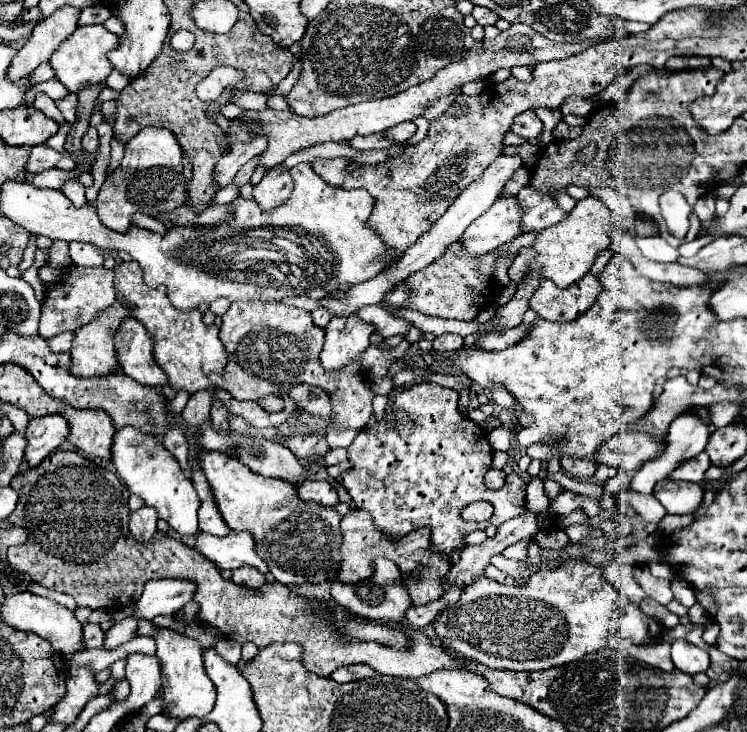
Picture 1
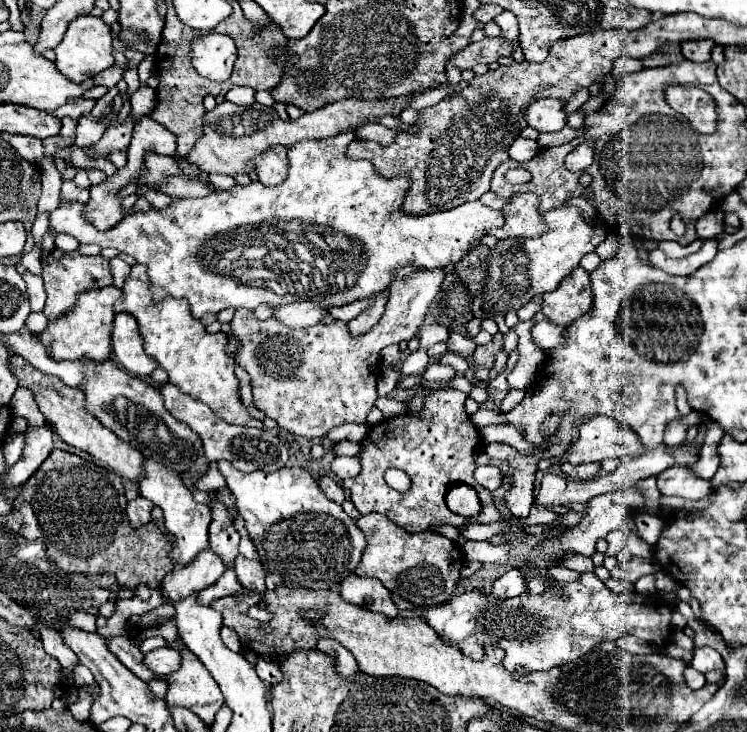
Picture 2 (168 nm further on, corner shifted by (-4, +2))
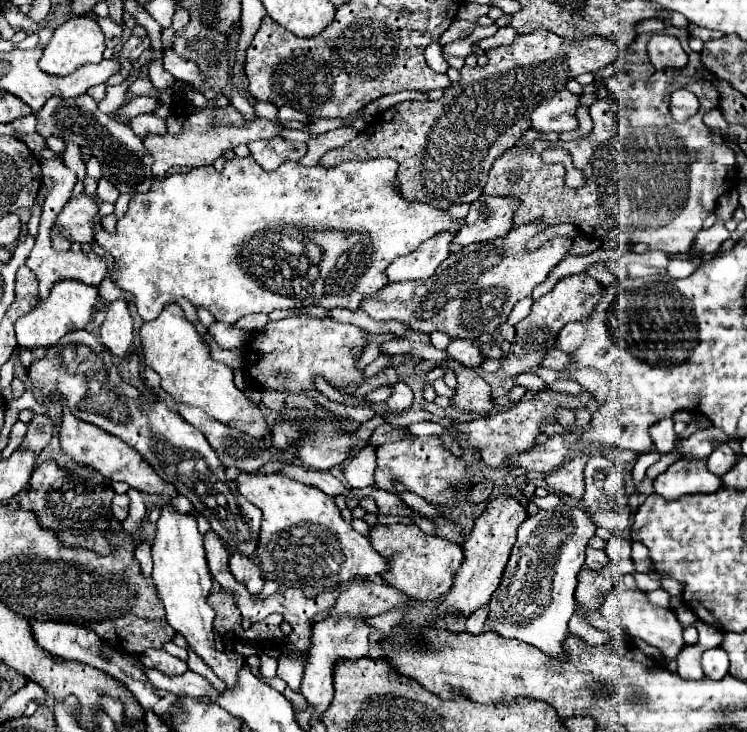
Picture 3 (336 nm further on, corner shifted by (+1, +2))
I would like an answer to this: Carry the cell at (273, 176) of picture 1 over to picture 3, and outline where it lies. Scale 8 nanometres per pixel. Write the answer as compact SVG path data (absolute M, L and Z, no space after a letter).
M270 138L264 142L248 144L250 154L264 170L276 170L282 162L300 160L306 154L304 142L290 142L284 138Z

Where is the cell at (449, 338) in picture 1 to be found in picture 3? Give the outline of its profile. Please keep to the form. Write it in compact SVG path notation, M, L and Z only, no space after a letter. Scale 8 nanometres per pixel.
M452 340L446 352L452 360L458 360L470 368L478 368L484 362L480 346L474 344L472 340Z

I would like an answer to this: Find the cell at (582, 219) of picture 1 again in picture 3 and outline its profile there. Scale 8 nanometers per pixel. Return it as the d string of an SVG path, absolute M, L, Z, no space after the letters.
M536 222L518 226L504 238L464 246L460 252L450 254L426 280L386 284L378 294L362 302L362 310L374 320L398 320L416 332L432 334L444 332L454 338L478 338L480 334L494 332L508 320L514 304L532 294L532 288L542 284L548 272L566 258L572 240L566 236L550 238L538 250L526 252L526 242L544 230L548 224Z

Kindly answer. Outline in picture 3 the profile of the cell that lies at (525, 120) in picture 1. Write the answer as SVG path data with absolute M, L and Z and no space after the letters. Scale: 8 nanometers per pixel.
M560 90L554 98L544 100L532 112L532 128L540 132L568 132L576 128L574 110L578 106L578 96L570 90Z

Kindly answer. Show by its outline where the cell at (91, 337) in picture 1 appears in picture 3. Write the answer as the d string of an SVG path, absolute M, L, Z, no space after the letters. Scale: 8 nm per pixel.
M78 280L56 282L56 286L52 286L48 298L40 298L38 304L28 314L24 314L24 318L16 320L14 332L16 332L18 346L30 348L30 350L38 348L38 346L48 348L48 346L56 344L56 340L60 340L64 334L86 328L86 324L92 320L96 298L98 298L96 286L88 286Z

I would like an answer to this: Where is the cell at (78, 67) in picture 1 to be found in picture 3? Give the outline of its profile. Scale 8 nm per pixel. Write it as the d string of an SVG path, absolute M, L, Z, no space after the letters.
M76 16L70 18L68 22L64 22L62 26L58 26L50 38L50 42L44 48L42 58L38 60L38 66L48 72L48 74L56 74L56 76L64 76L74 72L78 66L82 64L90 64L90 62L100 62L102 60L102 52L104 52L104 34L98 26L96 20L88 18L88 16Z

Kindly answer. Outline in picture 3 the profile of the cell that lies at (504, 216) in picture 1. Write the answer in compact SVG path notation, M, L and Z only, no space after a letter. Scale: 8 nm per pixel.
M252 156L246 158L234 158L226 160L224 168L216 172L212 166L202 166L190 172L178 172L170 174L164 178L154 178L152 186L146 194L134 194L130 200L130 208L122 220L116 224L116 234L100 232L96 234L96 242L116 260L118 272L112 274L112 280L118 288L134 294L134 304L138 308L138 314L142 316L144 322L156 320L160 312L166 308L170 300L176 298L188 298L194 306L206 308L216 320L234 324L238 318L248 316L248 314L258 314L258 312L272 312L272 310L288 310L288 308L298 308L298 306L320 306L320 308L348 308L348 310L358 310L360 302L364 298L370 298L380 286L388 284L386 278L386 268L390 262L398 256L406 256L414 252L424 240L436 236L442 230L460 230L462 220L450 218L446 212L432 208L428 204L418 204L418 202L408 202L404 200L398 192L392 188L392 178L396 178L398 164L390 158L374 158L374 160L364 160L364 162L340 162L334 168L322 168L322 166L302 166L298 162L284 162L278 166L278 170L266 172L264 168L258 166L258 162Z

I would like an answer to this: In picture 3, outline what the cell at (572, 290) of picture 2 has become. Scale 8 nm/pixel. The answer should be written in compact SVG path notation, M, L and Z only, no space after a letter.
M574 274L574 276L562 278L552 288L552 292L548 292L546 296L536 300L530 308L530 314L514 326L516 338L510 344L510 352L502 360L502 366L498 368L496 374L502 380L506 380L506 378L514 378L518 374L530 374L534 368L540 368L540 362L544 360L546 350L552 350L556 346L556 338L558 338L560 330L564 328L564 324L586 318L594 310L598 300L602 298L602 292L604 292L604 288L588 274Z

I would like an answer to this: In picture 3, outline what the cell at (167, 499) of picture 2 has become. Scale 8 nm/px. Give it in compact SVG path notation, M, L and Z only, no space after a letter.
M166 504L160 510L160 520L156 522L158 532L152 546L152 560L154 560L154 572L152 580L160 592L160 600L166 608L166 622L186 638L188 646L204 658L204 662L222 678L228 688L236 684L236 674L244 666L244 656L238 652L216 652L214 648L214 610L208 606L206 598L210 594L212 576L206 564L204 554L204 538L198 532L196 518L190 514L176 512L170 504Z

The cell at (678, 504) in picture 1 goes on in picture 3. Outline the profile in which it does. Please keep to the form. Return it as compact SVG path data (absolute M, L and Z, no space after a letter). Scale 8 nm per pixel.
M680 458L664 474L654 480L654 488L666 500L678 500L684 494L712 494L722 486L720 478L712 474L706 460Z

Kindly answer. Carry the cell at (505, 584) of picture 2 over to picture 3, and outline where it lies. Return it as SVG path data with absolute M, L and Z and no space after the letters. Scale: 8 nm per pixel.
M482 606L480 610L476 610L476 614L472 614L472 616L466 620L466 630L468 630L470 634L480 634L480 632L484 630L486 616L488 616L488 606Z

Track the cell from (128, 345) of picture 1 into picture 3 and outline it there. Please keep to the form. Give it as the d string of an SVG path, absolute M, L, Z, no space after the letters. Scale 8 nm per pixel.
M114 300L108 304L106 320L100 328L100 342L116 356L126 358L132 354L132 318L126 300Z

